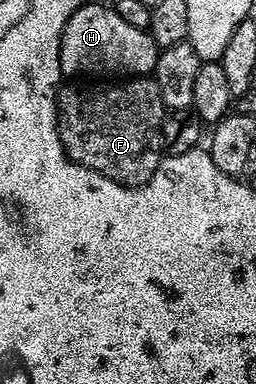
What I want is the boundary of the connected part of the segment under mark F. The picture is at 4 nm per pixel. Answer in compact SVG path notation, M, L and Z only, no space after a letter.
M150 77L125 82L126 90L111 93L90 93L70 83L58 91L58 134L66 156L75 165L83 165L103 173L117 185L140 189L154 178L154 172L164 160L162 124L168 110L158 86Z

